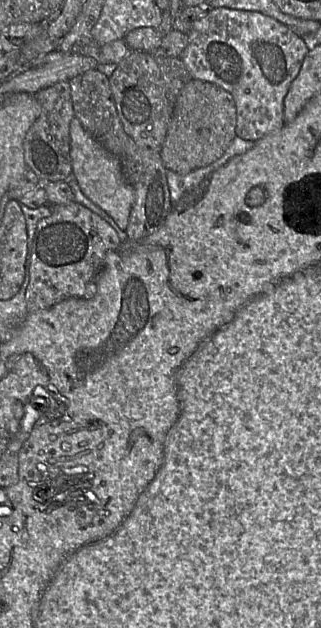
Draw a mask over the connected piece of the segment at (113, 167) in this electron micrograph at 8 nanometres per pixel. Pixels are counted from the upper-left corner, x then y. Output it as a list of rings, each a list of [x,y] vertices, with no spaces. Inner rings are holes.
[[[76,117],[70,122],[70,158],[72,175],[83,194],[113,218],[122,230],[125,230],[135,200],[134,189],[123,176],[119,158],[96,141]]]

